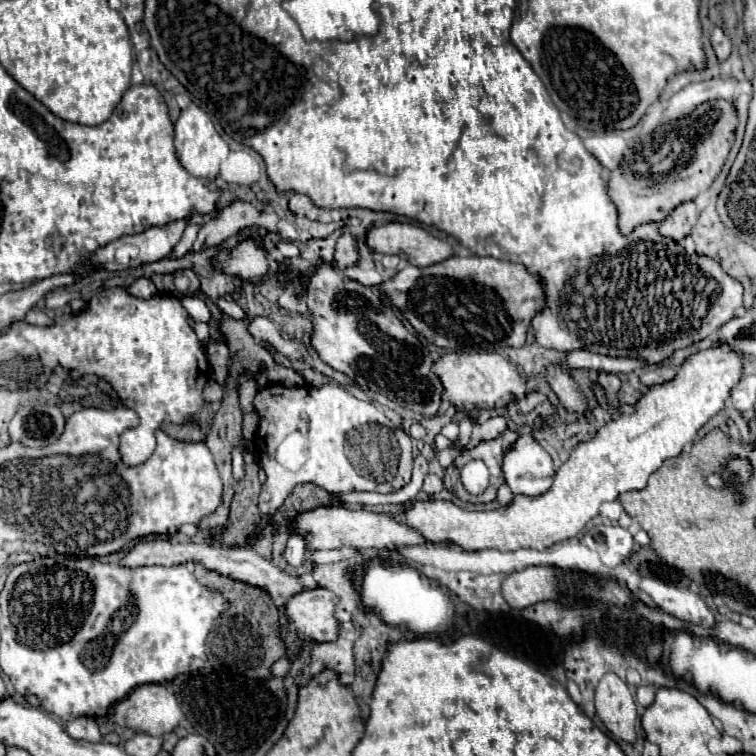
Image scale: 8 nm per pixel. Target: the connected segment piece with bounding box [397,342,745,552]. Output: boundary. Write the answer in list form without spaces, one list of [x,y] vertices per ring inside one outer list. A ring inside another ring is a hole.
[[[719,342],[713,348],[691,354],[671,382],[649,388],[649,392],[637,402],[635,414],[621,414],[617,420],[607,422],[595,434],[593,440],[581,442],[571,452],[569,460],[555,472],[551,490],[547,490],[545,494],[537,498],[515,496],[511,504],[497,508],[497,510],[489,510],[489,512],[469,512],[447,500],[415,500],[409,508],[401,510],[397,516],[401,524],[415,528],[425,540],[435,542],[435,544],[443,544],[443,542],[455,544],[467,552],[483,550],[483,548],[495,548],[501,552],[513,552],[519,548],[545,550],[553,546],[555,542],[575,538],[579,532],[583,532],[585,524],[597,516],[597,510],[603,502],[613,502],[617,500],[619,494],[629,492],[629,490],[643,490],[647,484],[647,478],[663,464],[663,460],[679,456],[683,446],[693,442],[693,438],[697,436],[697,430],[711,416],[715,416],[717,412],[725,408],[731,390],[737,386],[737,382],[743,376],[743,362],[745,358],[737,354],[725,342]]]

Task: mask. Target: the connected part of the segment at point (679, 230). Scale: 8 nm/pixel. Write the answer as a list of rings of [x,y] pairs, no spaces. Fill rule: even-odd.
[[[683,202],[665,220],[659,222],[659,232],[679,242],[681,238],[685,238],[685,234],[691,232],[695,222],[697,222],[695,202]]]

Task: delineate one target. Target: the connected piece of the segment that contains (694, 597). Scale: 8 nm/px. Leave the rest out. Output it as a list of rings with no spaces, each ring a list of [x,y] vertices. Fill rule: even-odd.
[[[643,578],[639,582],[639,590],[647,592],[657,604],[657,608],[679,620],[693,622],[705,628],[715,626],[715,610],[709,604],[705,604],[699,594],[693,594],[689,588],[675,588],[657,578]]]

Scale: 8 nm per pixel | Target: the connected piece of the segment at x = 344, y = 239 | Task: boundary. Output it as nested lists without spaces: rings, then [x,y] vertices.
[[[341,234],[341,238],[337,240],[337,248],[335,248],[335,260],[337,260],[337,268],[345,270],[349,266],[357,264],[357,246],[355,246],[355,238],[349,234]]]

